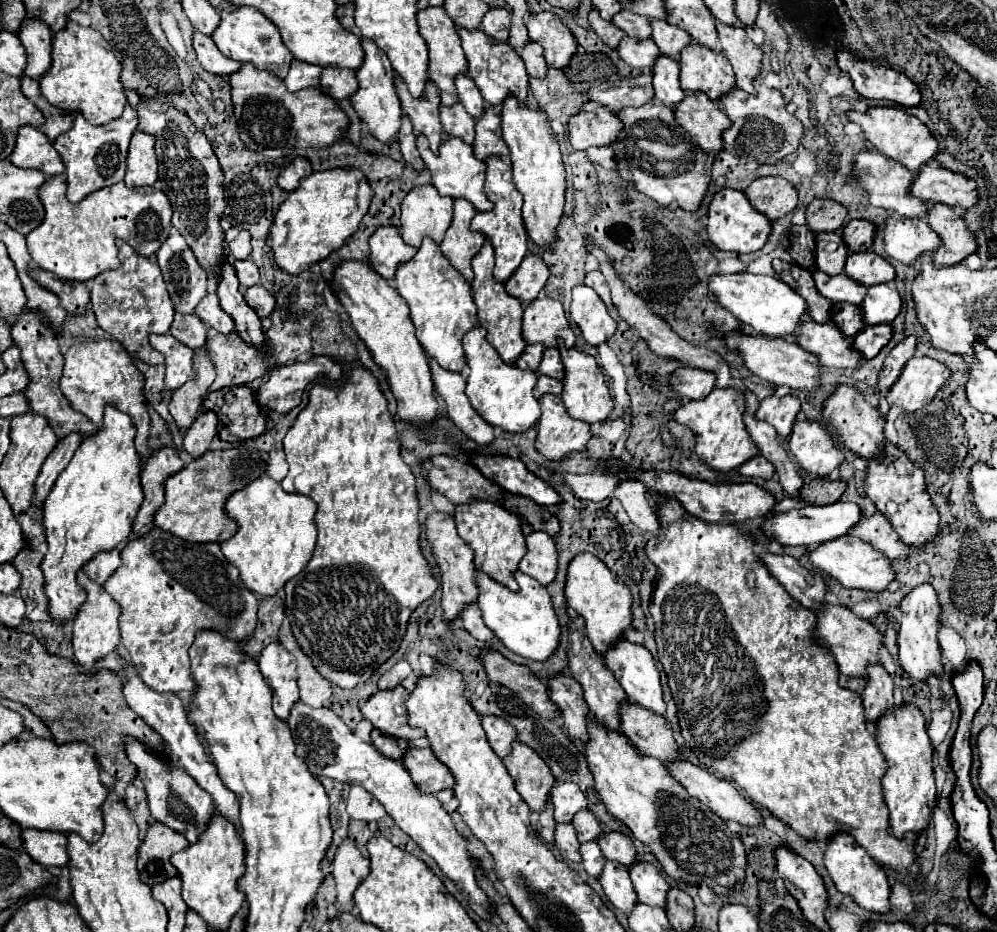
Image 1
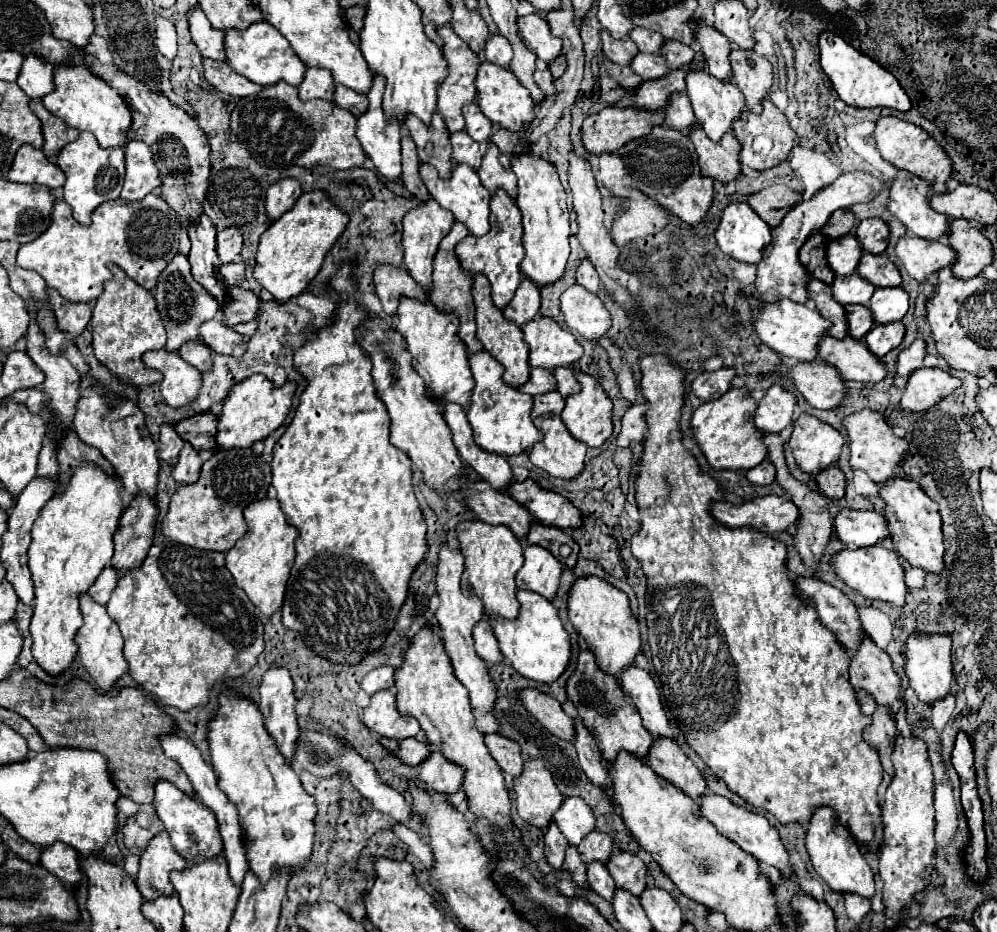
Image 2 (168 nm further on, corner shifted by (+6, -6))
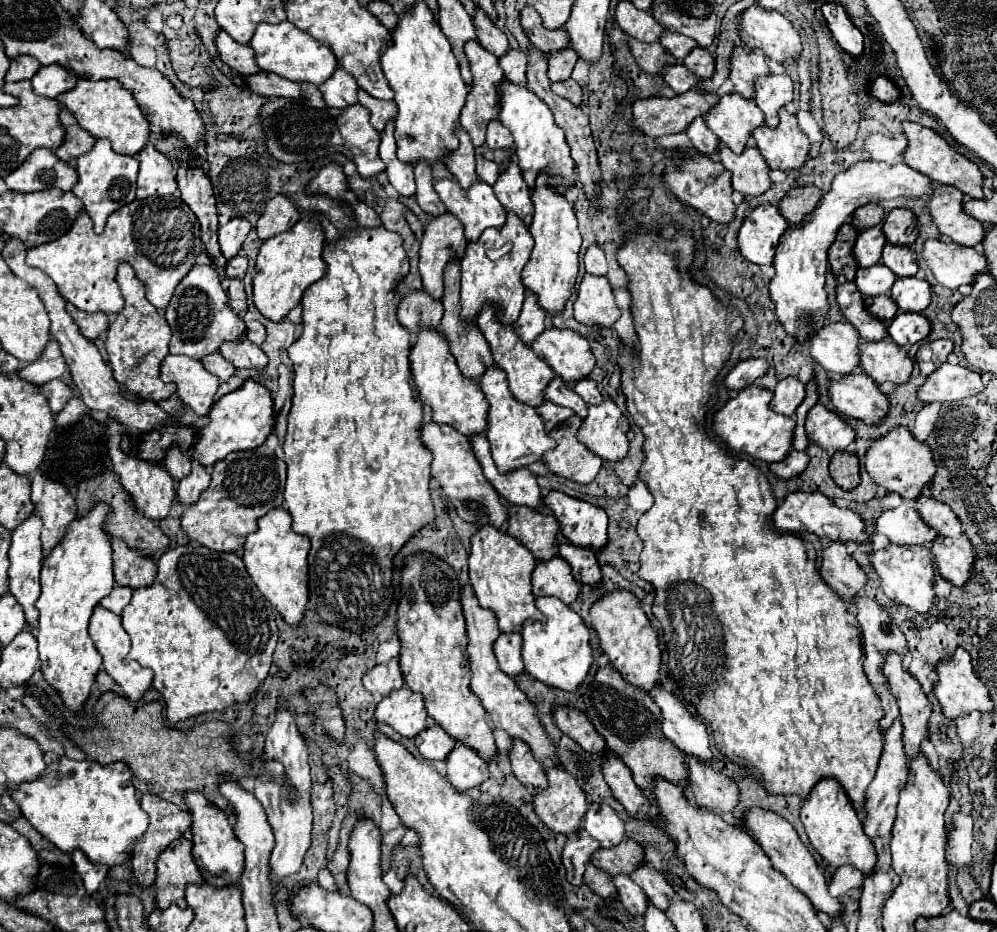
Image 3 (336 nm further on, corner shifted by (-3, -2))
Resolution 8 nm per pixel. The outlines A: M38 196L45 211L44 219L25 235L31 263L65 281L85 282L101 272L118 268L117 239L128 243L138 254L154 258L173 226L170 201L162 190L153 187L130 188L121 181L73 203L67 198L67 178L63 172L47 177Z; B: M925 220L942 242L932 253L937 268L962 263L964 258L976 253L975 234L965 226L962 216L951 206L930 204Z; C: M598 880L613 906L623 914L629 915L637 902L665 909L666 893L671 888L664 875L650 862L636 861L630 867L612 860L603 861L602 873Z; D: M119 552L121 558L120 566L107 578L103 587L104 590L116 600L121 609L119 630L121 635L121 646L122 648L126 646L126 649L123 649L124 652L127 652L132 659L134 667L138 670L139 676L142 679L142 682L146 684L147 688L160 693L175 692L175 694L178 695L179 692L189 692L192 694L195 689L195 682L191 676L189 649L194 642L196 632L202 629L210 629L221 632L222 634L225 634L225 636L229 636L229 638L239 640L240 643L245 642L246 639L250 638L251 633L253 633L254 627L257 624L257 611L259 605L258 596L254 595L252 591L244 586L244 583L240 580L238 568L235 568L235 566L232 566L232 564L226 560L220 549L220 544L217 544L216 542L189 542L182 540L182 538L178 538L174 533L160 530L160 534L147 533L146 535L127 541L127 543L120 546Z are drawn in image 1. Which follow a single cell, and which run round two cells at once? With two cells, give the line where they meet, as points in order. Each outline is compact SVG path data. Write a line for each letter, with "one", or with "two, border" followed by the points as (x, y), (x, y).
A: one
B: one
C: two, border (629, 867), (627, 870), (628, 876), (639, 901)
D: one

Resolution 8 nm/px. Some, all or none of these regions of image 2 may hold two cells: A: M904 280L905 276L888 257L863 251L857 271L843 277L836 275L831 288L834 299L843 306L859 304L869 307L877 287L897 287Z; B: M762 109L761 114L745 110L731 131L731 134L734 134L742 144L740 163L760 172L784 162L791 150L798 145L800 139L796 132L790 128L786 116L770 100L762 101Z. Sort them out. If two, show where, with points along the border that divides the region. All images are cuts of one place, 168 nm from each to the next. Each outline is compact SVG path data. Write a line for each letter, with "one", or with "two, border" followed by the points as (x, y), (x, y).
A: two, border (856, 271), (867, 279), (877, 286)
B: one

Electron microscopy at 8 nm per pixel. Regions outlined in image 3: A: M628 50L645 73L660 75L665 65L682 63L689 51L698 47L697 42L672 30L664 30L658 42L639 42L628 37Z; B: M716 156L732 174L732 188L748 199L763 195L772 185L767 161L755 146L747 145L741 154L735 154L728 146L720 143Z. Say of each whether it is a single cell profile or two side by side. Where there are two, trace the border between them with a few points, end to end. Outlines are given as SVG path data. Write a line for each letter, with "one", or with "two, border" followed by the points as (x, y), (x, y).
A: two, border (657, 43), (660, 43), (678, 62)
B: one

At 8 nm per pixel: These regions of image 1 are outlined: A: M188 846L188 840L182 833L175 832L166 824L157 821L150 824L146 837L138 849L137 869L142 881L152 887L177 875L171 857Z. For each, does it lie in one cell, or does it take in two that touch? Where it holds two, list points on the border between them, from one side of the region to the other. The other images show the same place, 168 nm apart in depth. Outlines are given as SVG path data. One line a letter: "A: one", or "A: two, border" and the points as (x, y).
A: one

